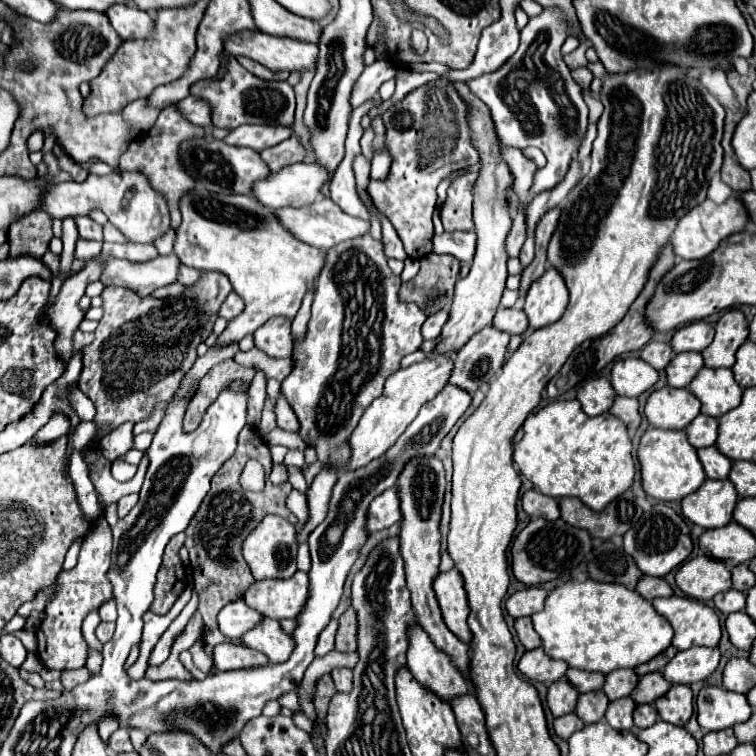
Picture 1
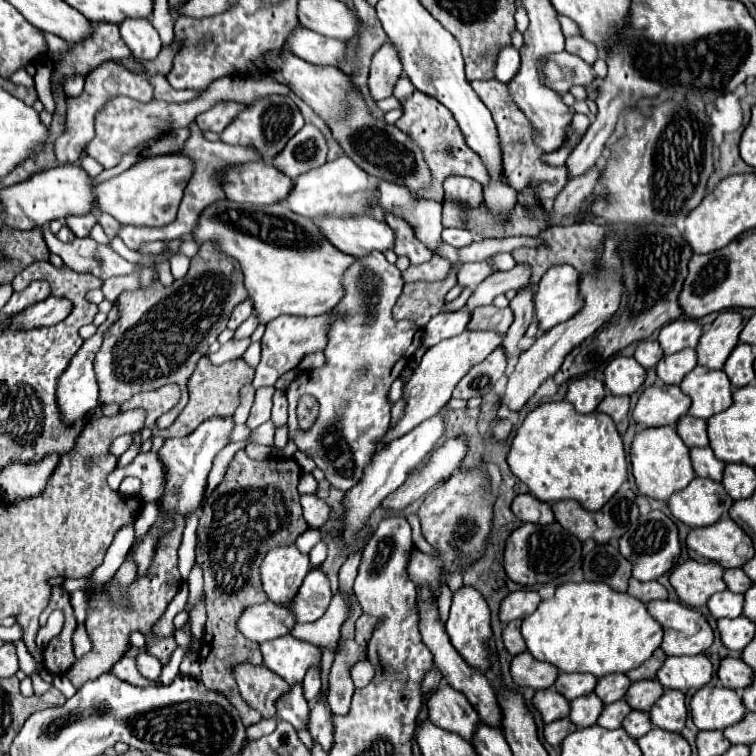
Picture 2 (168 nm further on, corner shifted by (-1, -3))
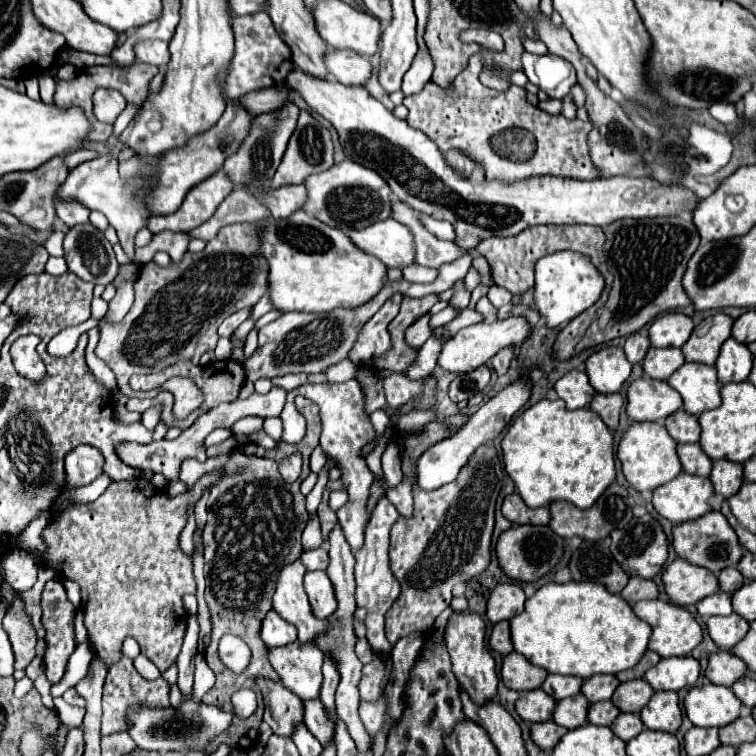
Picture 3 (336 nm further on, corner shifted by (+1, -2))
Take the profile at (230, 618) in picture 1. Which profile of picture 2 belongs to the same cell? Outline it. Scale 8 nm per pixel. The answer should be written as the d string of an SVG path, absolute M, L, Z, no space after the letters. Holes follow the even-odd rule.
M271 601L245 607L241 617L237 619L239 633L257 643L287 635L293 625L295 617Z

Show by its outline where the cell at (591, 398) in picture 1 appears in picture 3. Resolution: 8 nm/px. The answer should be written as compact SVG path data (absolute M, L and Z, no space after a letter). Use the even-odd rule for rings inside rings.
M571 370L565 376L561 376L555 382L555 392L559 394L561 400L565 400L569 410L577 410L583 406L589 406L595 390L589 386L587 374L581 370Z

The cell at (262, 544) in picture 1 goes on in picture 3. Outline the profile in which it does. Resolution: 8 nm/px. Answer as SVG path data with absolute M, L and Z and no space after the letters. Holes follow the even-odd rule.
M297 560L285 570L281 570L281 576L277 580L277 590L273 596L273 610L293 624L297 628L299 640L305 644L313 644L321 634L327 632L327 620L319 620L313 616L305 588L303 588L303 576L305 566Z

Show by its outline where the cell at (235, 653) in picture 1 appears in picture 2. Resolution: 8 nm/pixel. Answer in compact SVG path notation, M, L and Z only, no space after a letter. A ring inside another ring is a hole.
M237 663L233 667L233 677L239 685L241 697L255 707L263 717L275 717L275 699L287 691L287 681L275 675L265 665Z

